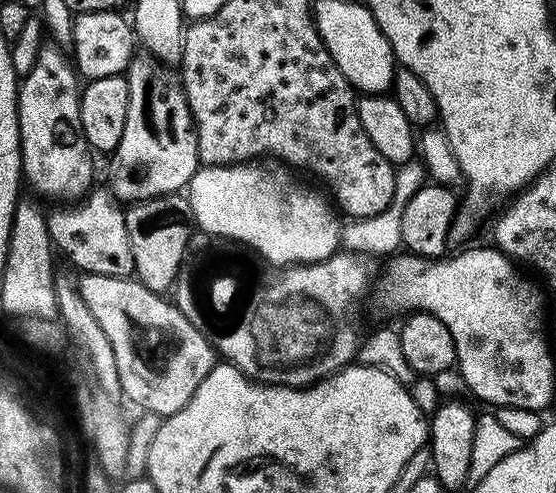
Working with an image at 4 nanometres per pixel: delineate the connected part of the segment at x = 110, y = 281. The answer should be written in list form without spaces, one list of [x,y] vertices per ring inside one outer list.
[[[83,273],[78,279],[78,290],[112,346],[123,395],[127,399],[130,397],[136,405],[142,406],[140,408],[143,411],[150,411],[159,416],[180,412],[180,408],[184,408],[184,404],[192,400],[196,388],[200,388],[202,378],[208,376],[208,372],[216,365],[216,350],[211,339],[209,342],[201,334],[203,331],[196,328],[191,319],[184,317],[177,306],[167,301],[163,295],[152,292],[143,282],[133,277],[113,278]]]

